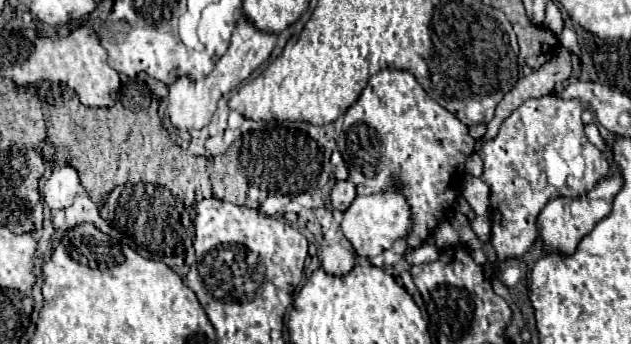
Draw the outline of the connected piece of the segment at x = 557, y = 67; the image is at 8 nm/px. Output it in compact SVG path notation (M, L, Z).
M559 48L559 54L555 54L555 58L551 58L551 62L547 62L547 66L541 66L539 70L535 70L529 76L523 76L505 96L503 100L497 104L495 110L495 118L487 124L487 134L485 140L493 140L499 132L499 126L503 124L503 120L521 106L521 102L525 102L527 98L541 98L545 94L551 94L555 88L561 86L561 82L565 82L567 78L571 78L571 56L565 48Z

